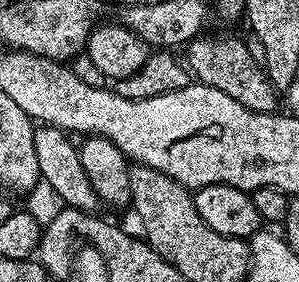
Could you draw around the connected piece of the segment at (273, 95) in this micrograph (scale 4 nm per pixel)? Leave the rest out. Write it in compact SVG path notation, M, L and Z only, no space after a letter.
M199 35L185 46L185 64L191 74L201 84L208 87L216 87L216 91L224 91L224 95L236 99L236 103L244 103L257 113L272 113L279 108L279 90L268 79L265 68L252 55L248 55L248 47L245 40L239 37L206 37Z

